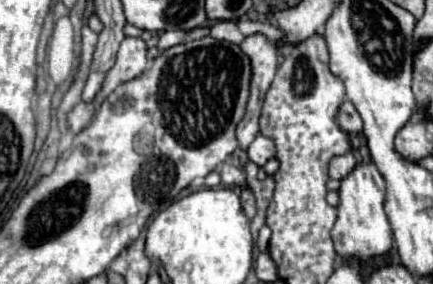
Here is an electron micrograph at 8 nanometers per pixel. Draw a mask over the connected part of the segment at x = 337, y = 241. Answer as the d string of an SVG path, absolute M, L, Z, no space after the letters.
M358 161L356 167L340 181L338 189L338 217L332 227L332 241L336 253L342 257L360 257L362 261L382 255L392 249L392 229L388 217L384 213L384 179L380 177L378 169L372 161Z

